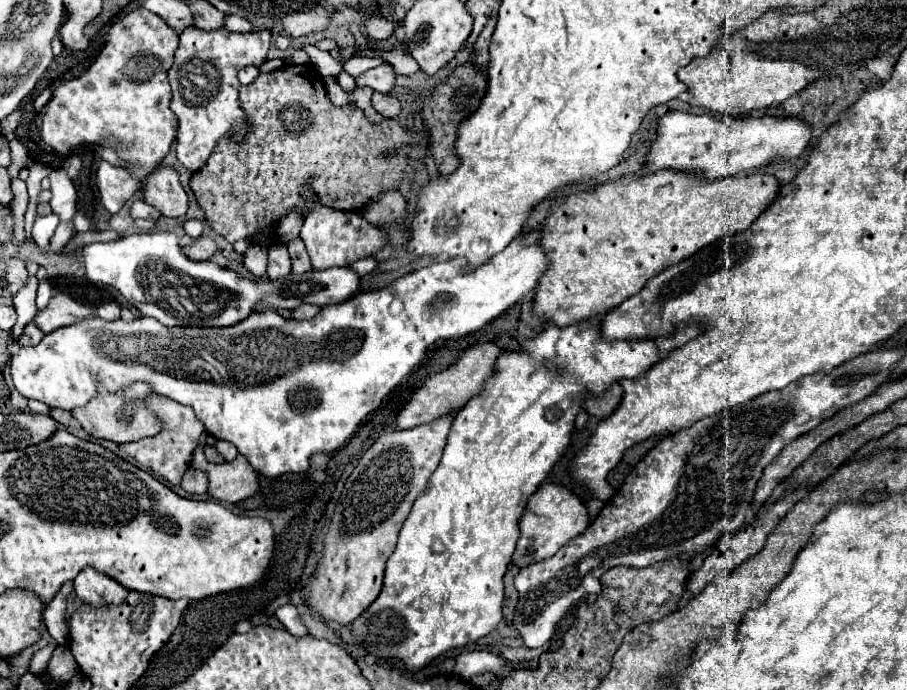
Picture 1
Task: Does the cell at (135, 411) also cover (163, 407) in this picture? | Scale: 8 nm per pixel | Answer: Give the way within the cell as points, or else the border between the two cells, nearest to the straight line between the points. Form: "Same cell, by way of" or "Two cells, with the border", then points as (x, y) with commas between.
Two cells, with the border (143, 438), (155, 436), (162, 428), (156, 414), (151, 412), (146, 407), (146, 403), (144, 403), (145, 398), (153, 392)

